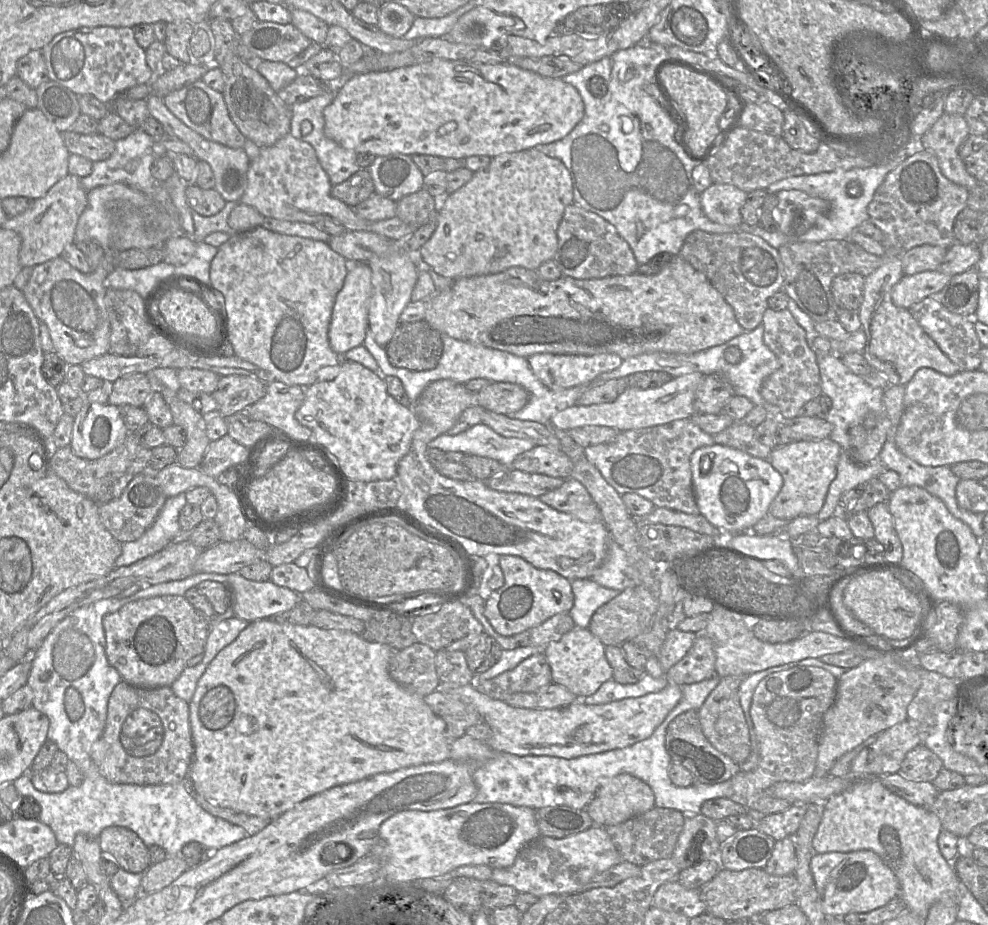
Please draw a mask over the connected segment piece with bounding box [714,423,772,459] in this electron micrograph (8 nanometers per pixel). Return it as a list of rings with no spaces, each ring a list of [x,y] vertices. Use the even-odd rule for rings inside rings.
[[[734,423],[714,435],[714,442],[715,444],[741,450],[760,459],[769,459],[772,452],[771,448],[758,441],[755,428],[742,423]]]

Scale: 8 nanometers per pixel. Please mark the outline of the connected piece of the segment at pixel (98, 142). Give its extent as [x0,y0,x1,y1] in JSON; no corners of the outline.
[62,130,116,161]

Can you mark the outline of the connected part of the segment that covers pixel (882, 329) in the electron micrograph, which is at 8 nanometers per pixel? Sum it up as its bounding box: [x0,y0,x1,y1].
[858,256,960,385]

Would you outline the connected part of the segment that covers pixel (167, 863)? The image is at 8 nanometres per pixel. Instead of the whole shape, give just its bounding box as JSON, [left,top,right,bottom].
[141,857,187,894]

